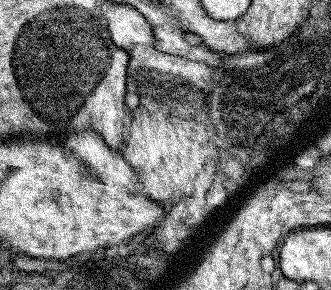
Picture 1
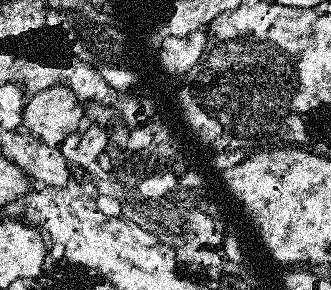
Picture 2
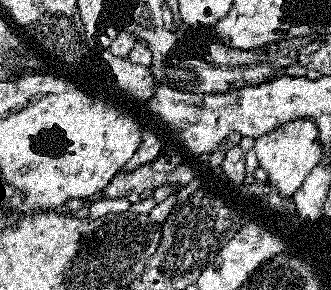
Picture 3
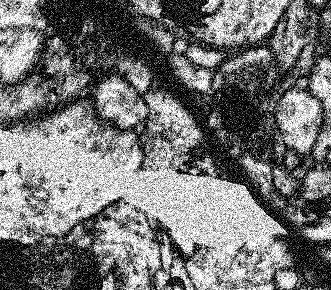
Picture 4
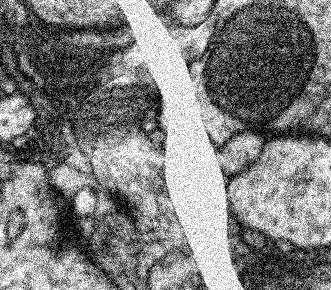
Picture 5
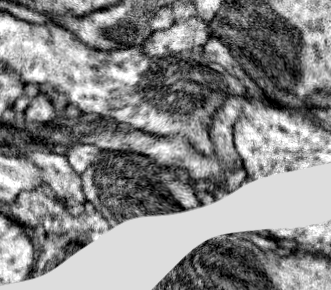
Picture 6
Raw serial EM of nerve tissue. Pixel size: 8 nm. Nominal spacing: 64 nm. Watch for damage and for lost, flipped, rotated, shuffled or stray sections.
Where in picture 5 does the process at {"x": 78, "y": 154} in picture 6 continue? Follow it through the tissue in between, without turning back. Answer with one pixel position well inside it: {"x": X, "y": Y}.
{"x": 85, "y": 201}

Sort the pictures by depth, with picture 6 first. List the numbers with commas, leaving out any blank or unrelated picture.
6, 3, 2, 1, 5, 4

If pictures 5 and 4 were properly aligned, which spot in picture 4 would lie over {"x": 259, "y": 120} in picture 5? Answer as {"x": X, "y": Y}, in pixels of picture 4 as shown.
{"x": 102, "y": 68}

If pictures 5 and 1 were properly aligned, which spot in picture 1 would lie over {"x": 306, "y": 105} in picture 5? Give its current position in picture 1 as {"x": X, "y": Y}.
{"x": 16, "y": 113}

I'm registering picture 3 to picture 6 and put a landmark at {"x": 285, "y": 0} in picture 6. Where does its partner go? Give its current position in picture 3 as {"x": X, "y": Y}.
{"x": 28, "y": 7}

